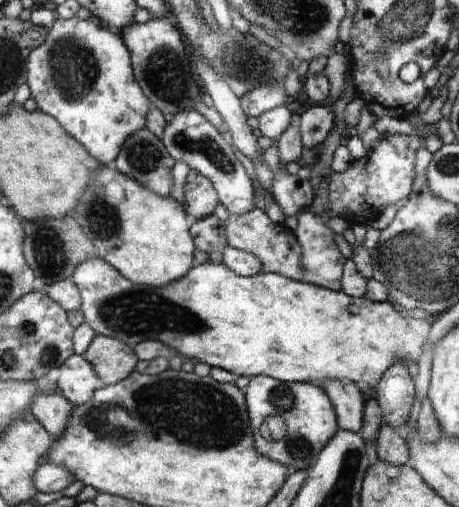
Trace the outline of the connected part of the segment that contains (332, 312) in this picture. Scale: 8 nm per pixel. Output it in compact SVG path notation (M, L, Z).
M95 254L75 267L72 281L82 298L80 309L84 322L97 335L123 340L134 347L144 340L158 340L193 362L228 370L239 376L265 375L275 380L323 385L325 379L353 381L367 391L374 391L377 383L391 367L391 356L406 367L407 358L417 362L423 352L429 323L423 319L407 318L393 310L390 301L378 303L367 297L350 297L348 293L333 291L307 283L294 281L277 273L243 276L223 263L211 261L192 266L188 274L171 284L150 287L130 281L109 261Z

